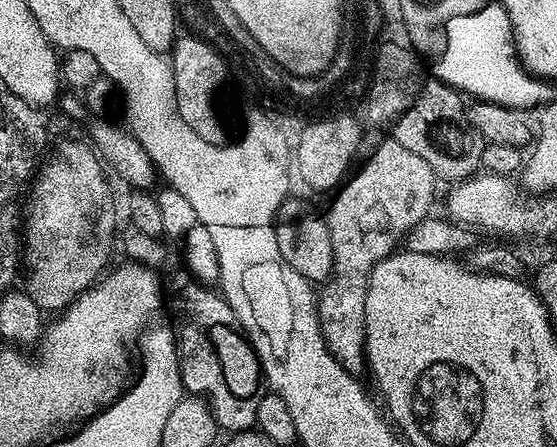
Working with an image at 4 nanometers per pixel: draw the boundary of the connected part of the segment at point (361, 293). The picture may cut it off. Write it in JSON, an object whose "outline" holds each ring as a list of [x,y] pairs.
{"outline":[[[384,137],[372,149],[371,156],[363,164],[361,163],[354,168],[350,178],[334,192],[335,200],[331,203],[331,212],[325,215],[327,228],[331,230],[335,270],[332,271],[330,279],[326,280],[325,286],[322,288],[324,291],[321,291],[322,299],[319,303],[323,340],[327,342],[327,348],[335,356],[335,360],[346,371],[352,373],[359,373],[359,370],[364,370],[365,367],[365,344],[367,342],[365,297],[371,270],[383,259],[396,254],[397,248],[406,240],[407,234],[421,220],[428,218],[430,211],[427,210],[430,209],[431,202],[435,199],[435,183],[437,184],[437,177],[433,173],[433,169],[429,169],[429,165],[425,165],[424,159],[417,157],[417,153],[405,149],[405,145],[401,145],[390,137]]]}

